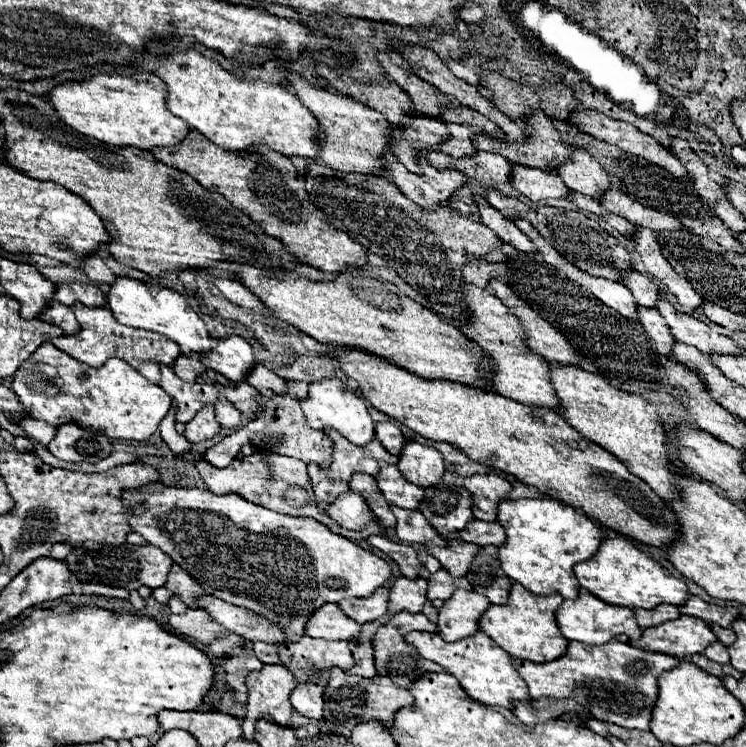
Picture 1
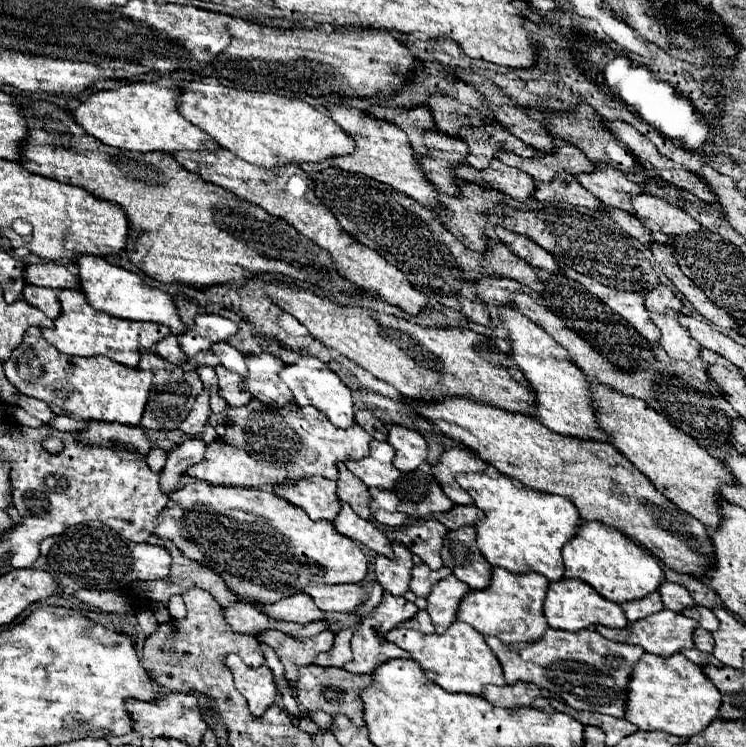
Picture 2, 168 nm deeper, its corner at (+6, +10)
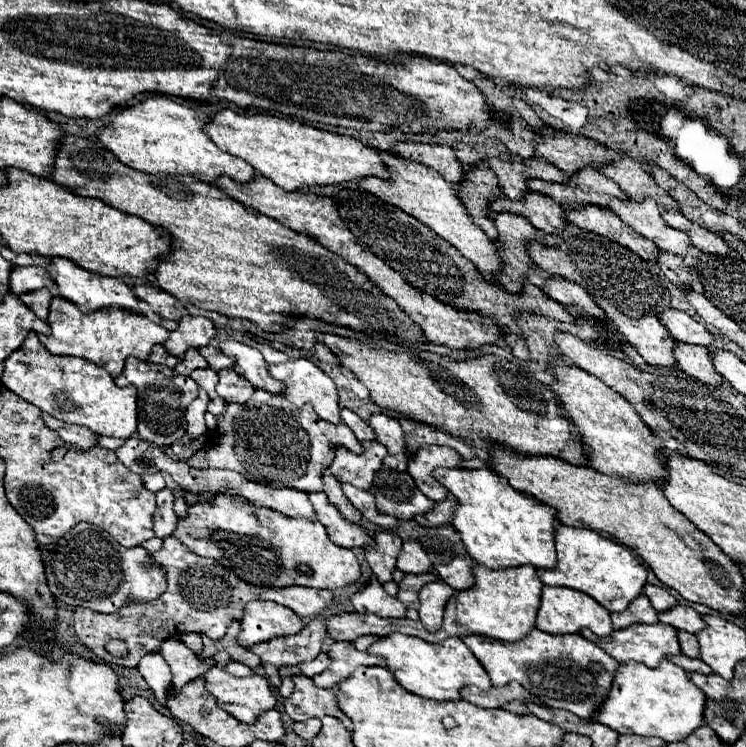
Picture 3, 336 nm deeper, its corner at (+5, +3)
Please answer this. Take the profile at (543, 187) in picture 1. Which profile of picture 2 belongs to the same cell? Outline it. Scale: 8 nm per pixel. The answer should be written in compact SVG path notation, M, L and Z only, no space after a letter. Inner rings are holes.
M559 173L549 185L535 181L535 199L537 201L555 201L555 203L571 203L571 205L583 205L589 209L599 211L601 201L593 197L587 189L583 189L571 173Z

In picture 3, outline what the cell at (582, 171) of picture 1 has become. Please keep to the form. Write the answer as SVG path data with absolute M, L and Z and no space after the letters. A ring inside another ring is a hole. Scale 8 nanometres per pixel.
M612 200L612 210L624 224L634 228L644 238L652 240L660 250L668 254L684 258L692 248L690 238L686 238L684 232L674 230L664 222L662 212L658 204L654 204L654 200L644 200L642 204L638 204L636 200Z

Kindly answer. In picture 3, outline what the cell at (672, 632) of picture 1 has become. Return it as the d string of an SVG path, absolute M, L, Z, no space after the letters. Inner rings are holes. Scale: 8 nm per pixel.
M632 624L630 628L622 628L616 630L612 634L608 634L606 638L600 638L596 634L592 634L590 630L582 630L578 632L580 636L584 636L586 640L594 642L596 646L600 646L606 654L610 654L616 662L642 662L650 668L658 666L660 660L664 660L670 654L680 654L680 646L678 646L678 638L676 638L676 628L670 628L668 624Z

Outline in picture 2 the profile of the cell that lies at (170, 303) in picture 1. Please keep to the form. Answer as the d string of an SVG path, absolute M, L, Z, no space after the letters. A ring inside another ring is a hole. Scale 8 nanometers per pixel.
M83 255L77 259L79 265L79 279L81 279L81 287L83 293L87 297L87 301L103 313L109 313L113 317L121 317L121 319L133 319L133 321L153 321L153 323L161 323L167 325L173 333L185 333L185 323L179 317L179 309L173 301L173 297L157 287L149 287L139 275L135 275L133 271L127 271L119 265L111 265L107 263L103 257L95 257L95 255Z

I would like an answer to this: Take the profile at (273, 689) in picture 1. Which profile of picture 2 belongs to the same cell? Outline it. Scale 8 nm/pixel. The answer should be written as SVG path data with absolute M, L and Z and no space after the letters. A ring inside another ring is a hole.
M227 655L225 663L233 671L235 687L247 699L251 713L255 717L261 717L267 711L267 707L275 703L277 697L273 671L269 667L247 667L237 655Z

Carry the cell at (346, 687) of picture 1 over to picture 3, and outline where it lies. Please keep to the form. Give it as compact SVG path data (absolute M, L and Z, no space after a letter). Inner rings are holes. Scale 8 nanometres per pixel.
M292 676L294 682L294 692L292 696L286 700L284 708L288 712L288 716L294 722L300 720L308 720L308 718L322 718L322 716L334 716L338 718L346 730L352 728L352 722L344 716L344 712L338 708L338 704L334 704L334 690L324 690L324 688L316 688L314 682L306 676Z

